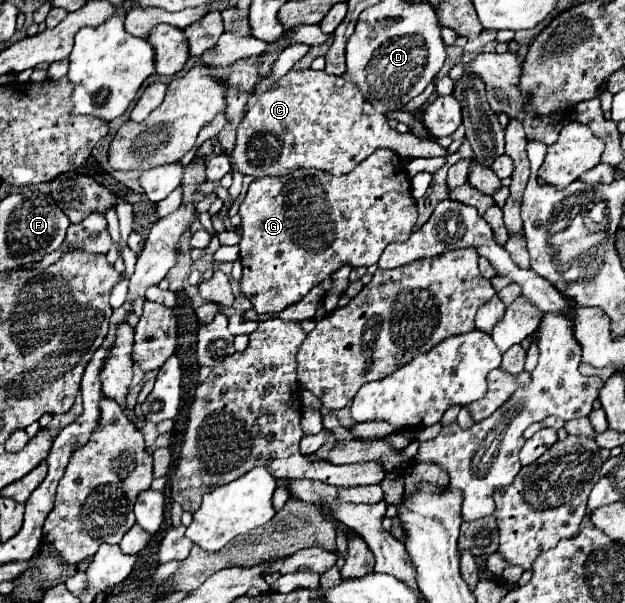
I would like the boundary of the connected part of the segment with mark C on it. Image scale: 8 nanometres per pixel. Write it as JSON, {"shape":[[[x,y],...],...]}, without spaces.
{"shape":[[[289,71],[283,75],[265,95],[261,95],[259,103],[255,103],[237,133],[237,145],[233,149],[231,165],[239,169],[245,175],[251,177],[265,177],[265,175],[275,175],[283,177],[295,169],[301,167],[313,167],[321,169],[333,175],[345,175],[353,171],[363,159],[367,159],[375,149],[387,147],[395,151],[401,157],[445,157],[447,149],[443,149],[437,141],[431,139],[419,139],[413,133],[399,135],[395,129],[389,127],[387,117],[377,113],[373,105],[367,101],[365,93],[359,91],[353,83],[345,81],[343,77],[329,75],[325,71]]]}

